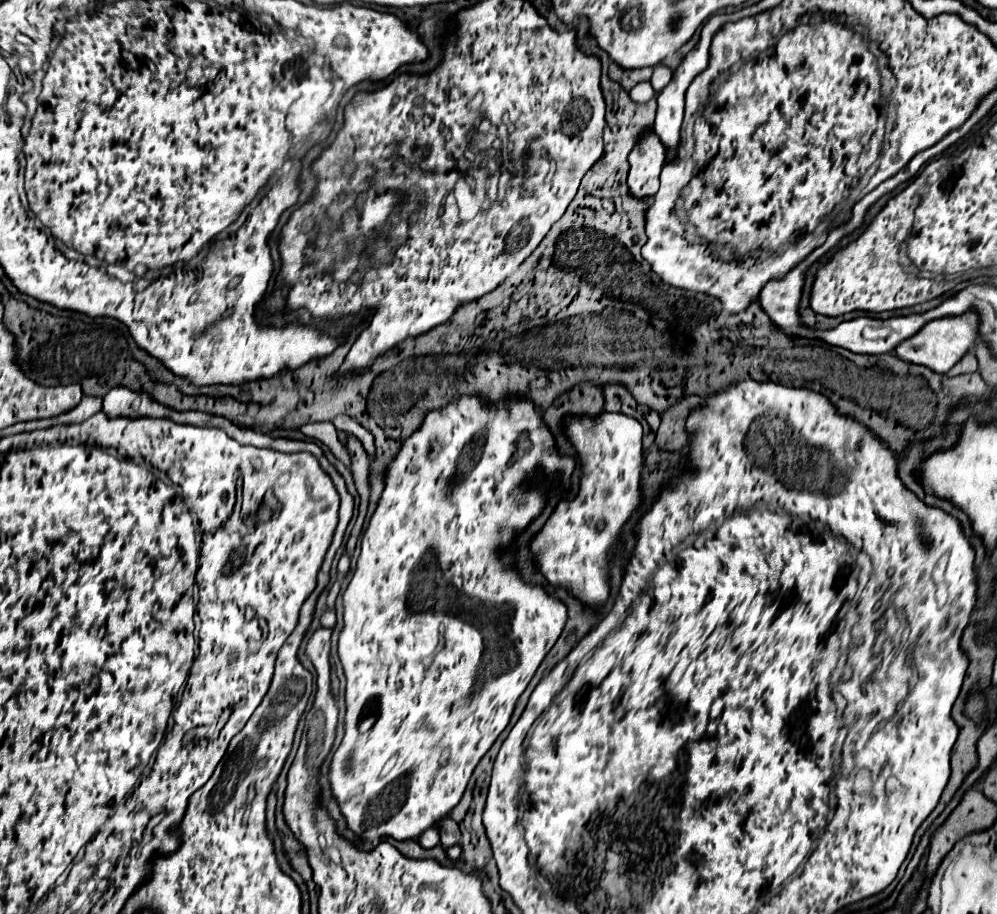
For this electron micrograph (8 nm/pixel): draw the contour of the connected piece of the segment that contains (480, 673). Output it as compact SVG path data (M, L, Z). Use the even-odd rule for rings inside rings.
M462 397L460 401L454 401L448 407L438 409L438 411L430 411L426 415L422 427L404 441L396 459L388 467L386 489L378 501L378 509L372 515L366 533L362 535L362 549L360 549L356 573L352 575L350 585L344 591L344 629L338 639L338 651L340 651L340 661L342 661L344 673L346 673L346 733L344 733L340 747L336 749L336 753L332 757L330 785L332 785L334 797L340 803L340 809L348 821L348 827L356 833L358 839L364 839L364 841L374 841L384 835L390 835L398 841L418 839L418 835L422 831L426 831L432 823L436 823L438 819L448 815L452 811L452 807L458 805L458 801L462 799L462 795L466 791L466 785L470 781L474 767L478 765L478 761L492 747L496 737L508 725L516 699L530 683L532 675L536 673L544 655L550 651L550 647L560 637L562 627L566 623L566 607L560 601L546 595L546 591L542 587L520 581L518 575L510 567L512 559L498 557L494 553L494 549L498 549L500 545L508 545L512 541L512 537L518 531L522 531L544 507L544 499L542 499L540 491L528 493L522 487L526 477L530 477L536 467L544 467L546 475L560 471L562 485L568 489L570 487L568 481L574 471L574 459L556 455L554 439L552 439L550 431L544 427L540 411L528 401L518 399L518 403L512 401L508 409L506 409L506 405L488 409L488 407L482 407L476 397ZM368 717L374 717L372 719L374 723L364 725L364 721ZM422 717L426 717L424 725L420 729L416 729L416 721Z

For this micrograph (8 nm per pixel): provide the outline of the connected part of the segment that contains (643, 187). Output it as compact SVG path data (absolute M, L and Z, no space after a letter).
M652 129L644 131L644 139L628 155L630 175L628 187L634 197L654 195L658 191L658 175L664 165L664 145Z

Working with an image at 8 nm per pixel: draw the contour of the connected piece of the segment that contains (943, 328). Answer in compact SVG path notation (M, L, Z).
M976 309L966 311L964 315L954 315L954 317L944 317L944 319L934 319L928 321L912 339L906 339L900 343L894 353L910 363L916 365L926 365L938 373L946 373L980 337L980 315L976 315Z

